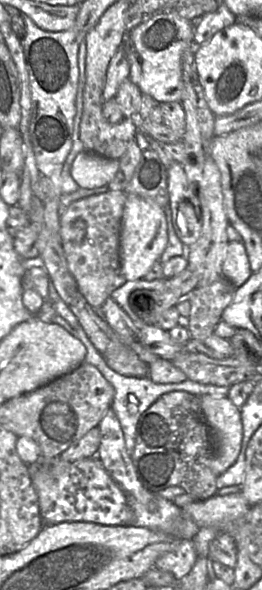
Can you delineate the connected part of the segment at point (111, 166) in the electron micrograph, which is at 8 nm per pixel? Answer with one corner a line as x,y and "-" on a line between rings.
82,150
71,166
71,175
75,182
85,189
94,189
108,185
119,169
119,160

